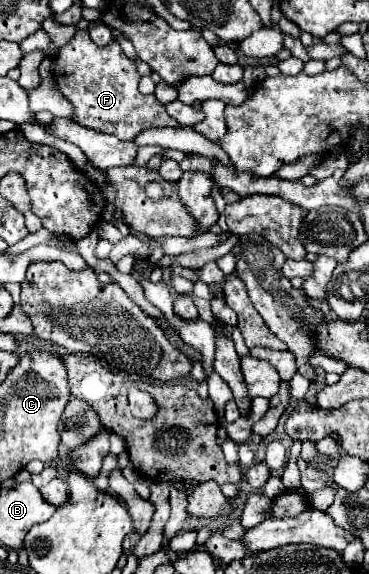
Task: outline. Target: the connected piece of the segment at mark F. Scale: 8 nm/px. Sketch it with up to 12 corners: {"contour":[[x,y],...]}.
{"contour":[[78,30],[54,60],[74,120],[134,140],[180,128],[112,40]]}

